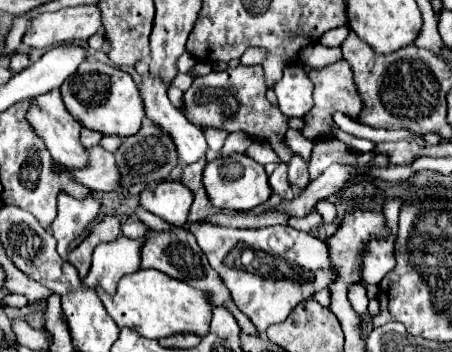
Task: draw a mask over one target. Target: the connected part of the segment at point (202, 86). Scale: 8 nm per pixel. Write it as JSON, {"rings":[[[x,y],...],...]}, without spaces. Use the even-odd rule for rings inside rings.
{"rings":[[[236,66],[196,78],[182,96],[182,114],[200,130],[218,128],[228,134],[244,132],[254,140],[264,140],[274,148],[282,162],[288,162],[294,156],[284,140],[288,118],[280,112],[280,108],[276,108],[276,104],[268,102],[264,72],[260,72],[260,66]]]}

